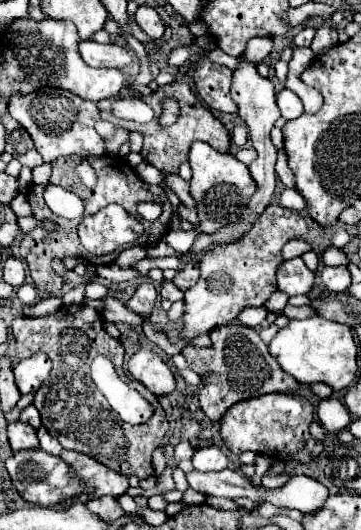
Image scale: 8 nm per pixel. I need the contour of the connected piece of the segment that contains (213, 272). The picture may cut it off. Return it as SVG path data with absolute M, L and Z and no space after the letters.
M268 205L262 213L262 219L258 219L254 231L250 231L246 239L230 243L230 247L212 247L206 251L206 255L200 257L198 283L184 291L186 313L182 317L182 339L192 341L194 337L212 331L212 327L218 327L224 321L236 321L240 311L246 307L262 307L276 291L276 269L284 261L282 247L290 239L306 237L306 233L308 227L304 217L280 205Z

